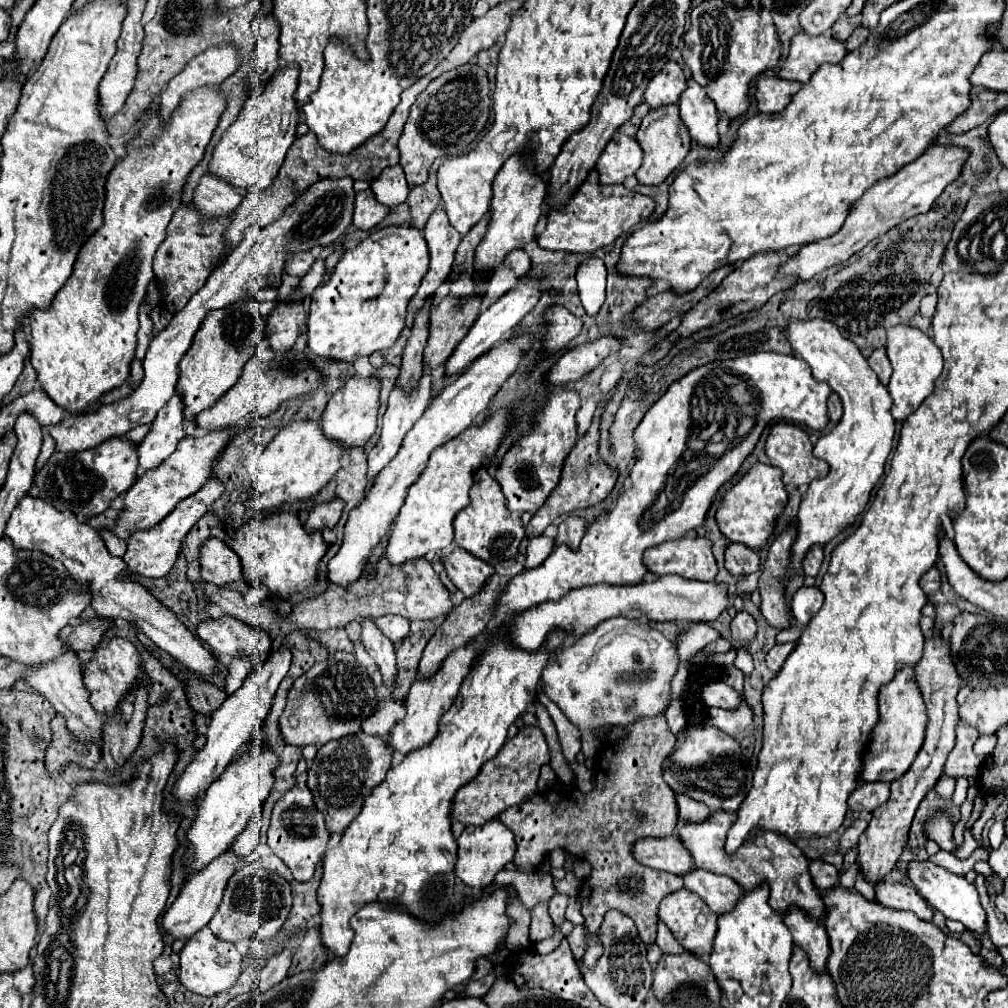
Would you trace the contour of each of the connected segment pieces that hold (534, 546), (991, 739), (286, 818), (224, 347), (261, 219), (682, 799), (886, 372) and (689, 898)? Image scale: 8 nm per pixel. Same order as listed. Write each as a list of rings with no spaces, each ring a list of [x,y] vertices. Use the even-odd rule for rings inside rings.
[[[537,536],[529,542],[527,546],[527,562],[525,562],[525,568],[535,568],[539,566],[547,556],[549,552],[553,552],[555,548],[555,540],[549,538],[549,536]]]
[[[991,734],[991,736],[981,736],[981,738],[975,742],[973,752],[975,752],[977,756],[987,756],[987,754],[991,752],[991,748],[995,746],[995,742],[997,742],[995,734]]]
[[[305,784],[293,786],[289,792],[281,796],[281,800],[273,808],[271,826],[269,826],[269,846],[273,854],[277,854],[287,868],[291,870],[297,882],[307,882],[313,878],[317,864],[321,862],[327,848],[329,832],[325,828],[323,814],[315,808],[313,796]]]
[[[243,300],[221,310],[213,310],[203,320],[191,348],[179,362],[179,382],[177,394],[183,400],[185,420],[195,422],[197,414],[211,408],[237,380],[241,378],[241,368],[245,360],[257,354],[257,346],[265,336],[265,320],[257,314],[255,300]]]
[[[307,132],[305,136],[299,136],[293,146],[287,152],[287,158],[277,174],[277,178],[273,180],[273,184],[263,190],[263,192],[249,192],[243,202],[235,208],[235,218],[229,224],[225,236],[229,236],[229,242],[233,244],[233,248],[239,244],[239,240],[243,238],[243,232],[247,226],[251,224],[261,224],[267,226],[273,220],[277,220],[277,216],[283,216],[285,208],[289,208],[311,184],[315,184],[321,178],[329,176],[329,152],[325,152],[319,144],[317,138],[313,136],[313,132]],[[327,168],[327,170],[325,170]]]
[[[677,794],[675,798],[677,798],[679,820],[683,820],[683,822],[699,822],[699,824],[701,824],[701,820],[709,820],[711,810],[705,804],[701,804],[701,802],[697,802],[697,800],[689,798],[689,796],[681,796],[681,794]]]
[[[877,348],[871,356],[869,356],[869,366],[873,368],[873,372],[879,376],[881,384],[887,384],[891,378],[891,364],[887,358],[885,348]]]
[[[681,888],[665,896],[659,904],[659,920],[663,920],[669,926],[669,930],[685,950],[697,956],[711,954],[713,938],[717,930],[717,916],[695,892]],[[699,912],[707,916],[705,926],[695,924]]]

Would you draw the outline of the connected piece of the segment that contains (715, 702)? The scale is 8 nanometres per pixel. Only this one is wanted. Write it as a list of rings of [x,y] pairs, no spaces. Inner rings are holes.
[[[723,680],[705,684],[701,688],[701,698],[707,706],[715,706],[715,708],[723,708],[723,710],[737,710],[743,700],[741,692],[727,686]]]

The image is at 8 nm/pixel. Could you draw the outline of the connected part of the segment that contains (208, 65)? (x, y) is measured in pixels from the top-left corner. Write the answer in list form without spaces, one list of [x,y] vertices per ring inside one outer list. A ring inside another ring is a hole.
[[[233,46],[209,48],[195,56],[181,74],[177,74],[161,94],[157,114],[163,122],[169,122],[177,106],[187,92],[203,86],[219,86],[227,76],[231,76],[239,66],[239,52]]]

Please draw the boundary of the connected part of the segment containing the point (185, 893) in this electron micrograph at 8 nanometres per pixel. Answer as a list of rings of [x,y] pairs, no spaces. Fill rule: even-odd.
[[[227,850],[223,856],[215,858],[207,868],[203,868],[201,872],[197,872],[195,876],[191,876],[187,880],[187,884],[181,888],[177,900],[171,904],[171,908],[163,916],[163,928],[173,940],[189,940],[195,932],[199,932],[201,928],[205,928],[209,924],[209,920],[215,916],[215,912],[221,904],[221,896],[223,896],[227,880],[235,872],[233,870],[235,862],[237,862],[235,854],[231,850]]]

